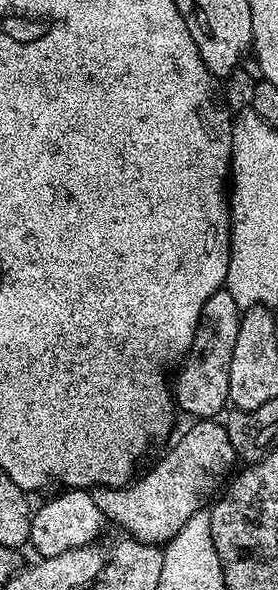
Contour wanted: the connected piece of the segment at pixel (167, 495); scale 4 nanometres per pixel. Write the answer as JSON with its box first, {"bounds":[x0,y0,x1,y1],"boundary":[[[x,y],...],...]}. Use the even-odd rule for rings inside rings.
{"bounds":[91,419,238,545],"boundary":[[[197,419],[191,424],[176,444],[142,478],[137,477],[131,484],[123,487],[97,487],[91,491],[92,499],[105,519],[120,526],[125,535],[142,543],[165,545],[185,526],[191,516],[211,503],[231,475],[230,470],[238,455],[227,427],[217,419]]]}

